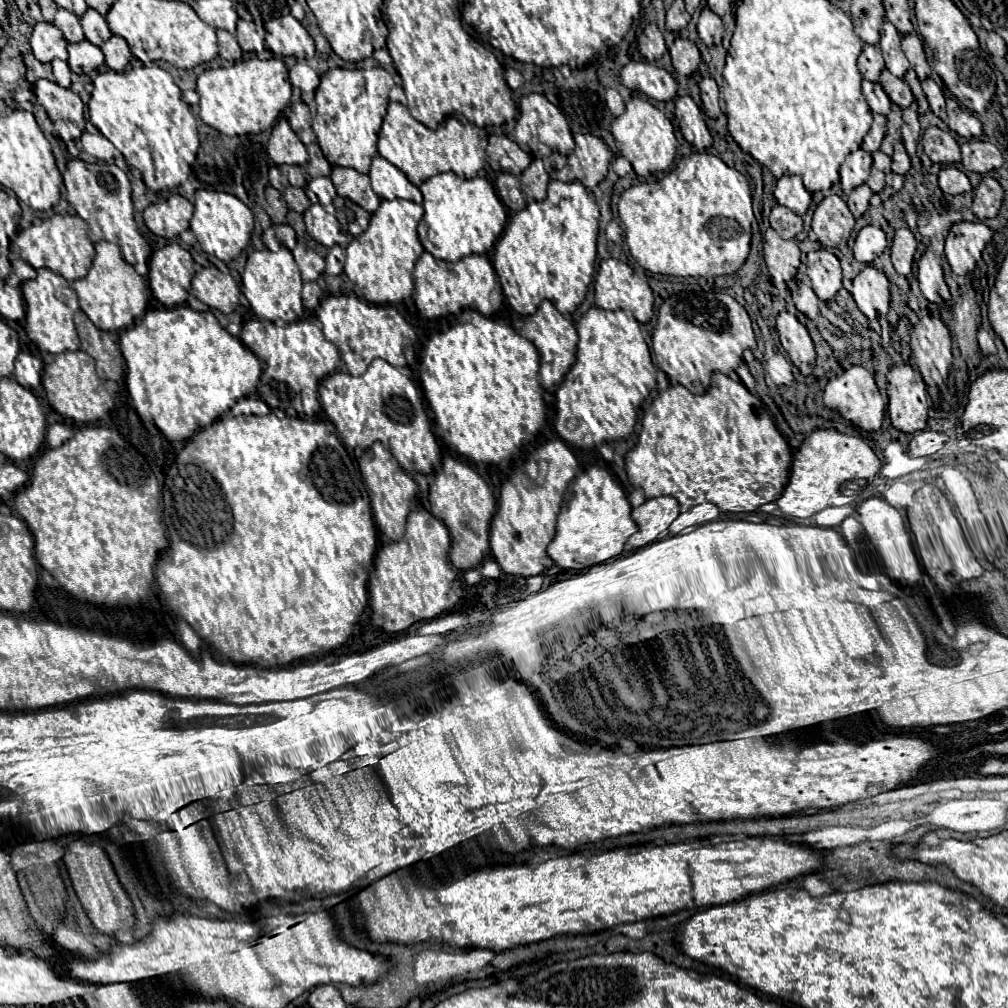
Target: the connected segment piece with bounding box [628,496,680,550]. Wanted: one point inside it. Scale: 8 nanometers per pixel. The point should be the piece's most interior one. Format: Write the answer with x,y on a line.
655,515

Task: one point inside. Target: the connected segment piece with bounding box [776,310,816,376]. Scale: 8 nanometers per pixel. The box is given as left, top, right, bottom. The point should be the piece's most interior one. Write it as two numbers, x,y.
794,337

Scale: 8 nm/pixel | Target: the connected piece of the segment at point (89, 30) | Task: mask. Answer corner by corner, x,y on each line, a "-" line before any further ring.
92,8
86,10
86,14
80,18
80,22
82,22
82,28
84,28
84,36
96,46
102,46
112,36
106,18

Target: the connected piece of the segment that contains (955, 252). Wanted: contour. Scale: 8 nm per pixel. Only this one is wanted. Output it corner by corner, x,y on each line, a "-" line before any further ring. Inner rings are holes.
956,222
948,236
944,254
954,274
968,274
976,268
976,258
990,242
992,230
982,222

